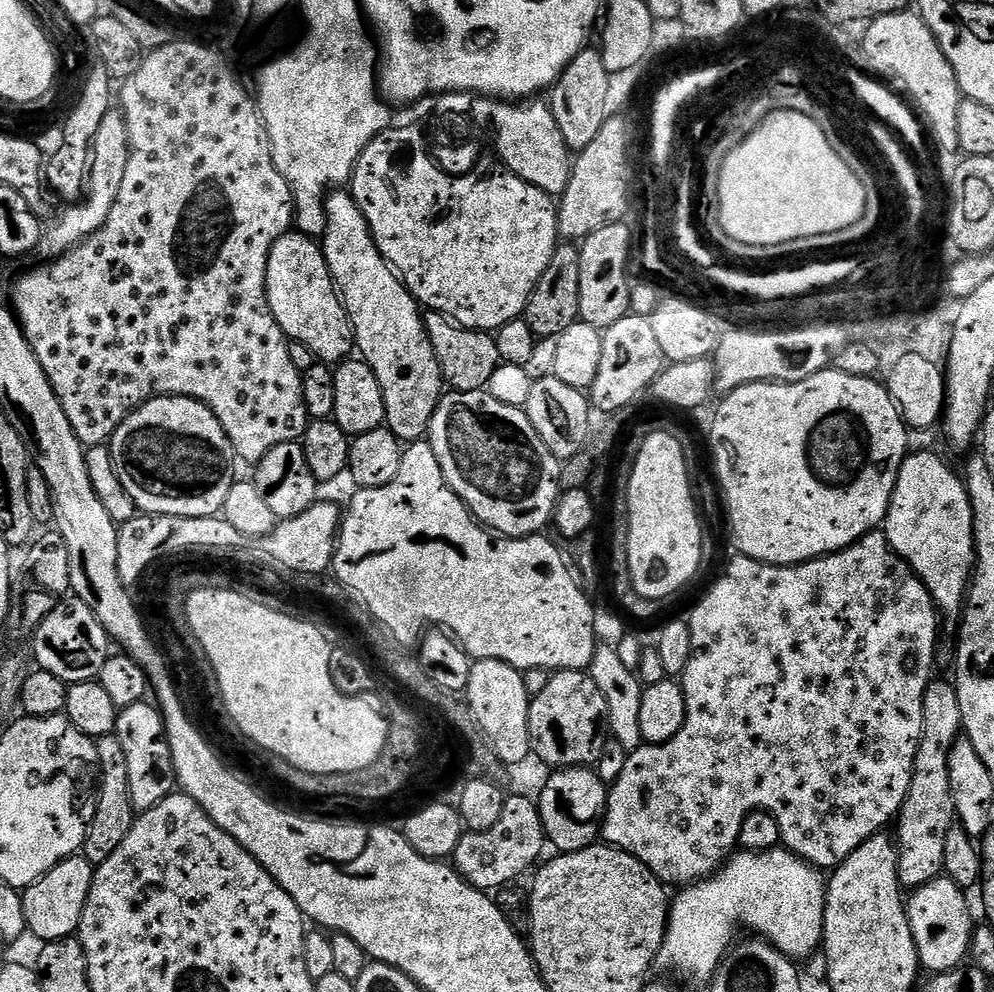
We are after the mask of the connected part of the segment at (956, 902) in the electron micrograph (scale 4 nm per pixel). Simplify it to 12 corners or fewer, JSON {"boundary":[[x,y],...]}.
{"boundary":[[937,878],[906,907],[929,973],[959,968],[974,923],[967,895]]}

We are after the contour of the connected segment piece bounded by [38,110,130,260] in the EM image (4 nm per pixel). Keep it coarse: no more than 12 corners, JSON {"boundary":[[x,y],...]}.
{"boundary":[[111,110],[92,144],[86,199],[40,236],[53,260],[101,228],[128,161],[124,113]]}

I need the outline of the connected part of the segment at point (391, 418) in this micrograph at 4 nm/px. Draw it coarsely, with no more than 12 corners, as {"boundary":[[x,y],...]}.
{"boundary":[[351,191],[324,257],[386,426],[425,439],[442,377],[421,305]]}

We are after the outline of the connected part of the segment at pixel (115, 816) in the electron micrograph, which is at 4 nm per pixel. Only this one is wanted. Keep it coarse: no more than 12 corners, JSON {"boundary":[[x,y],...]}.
{"boundary":[[114,734],[95,741],[100,782],[82,854],[98,866],[138,814],[126,750]]}

